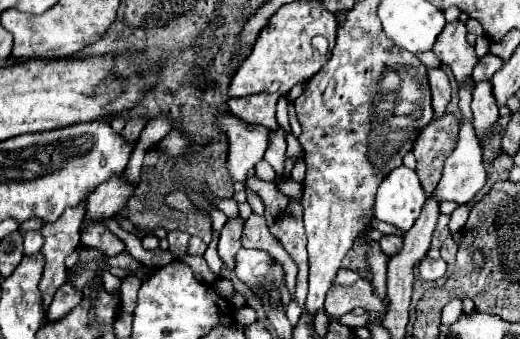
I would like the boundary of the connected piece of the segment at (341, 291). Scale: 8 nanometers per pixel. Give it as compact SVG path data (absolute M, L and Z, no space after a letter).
M364 278L350 286L332 284L330 290L326 292L324 310L330 318L340 318L342 314L354 310L356 306L374 312L386 312L386 302L376 300L376 296L372 296L372 288L368 288L368 280Z

